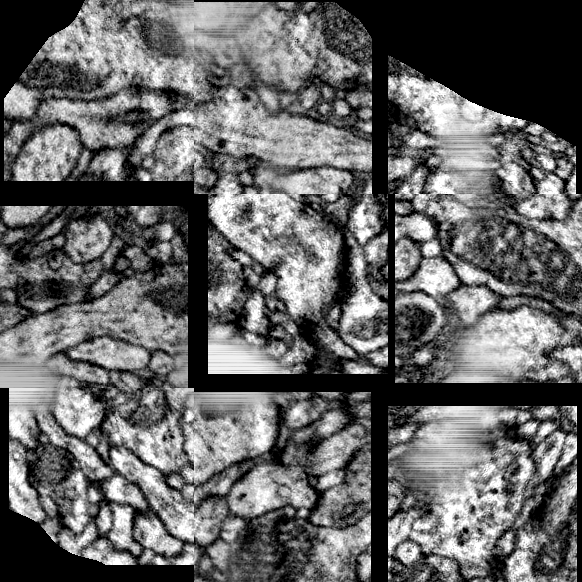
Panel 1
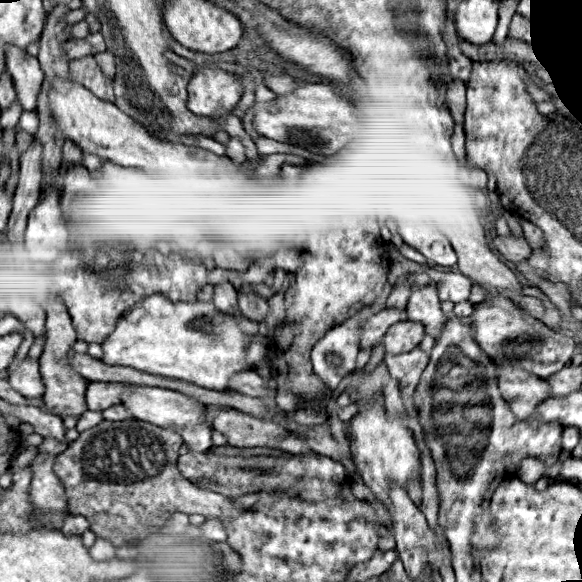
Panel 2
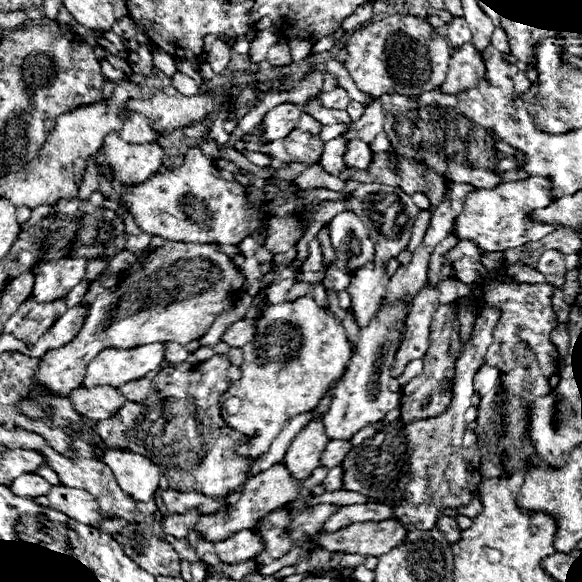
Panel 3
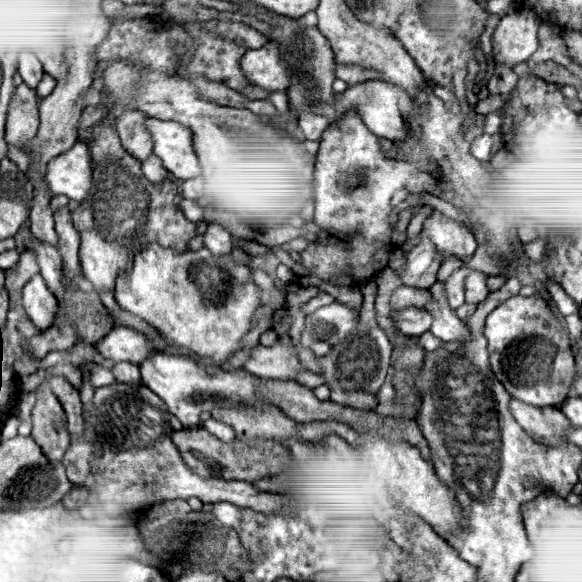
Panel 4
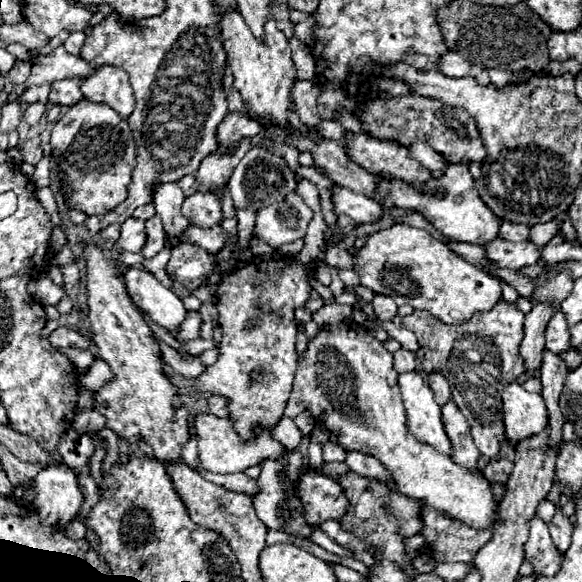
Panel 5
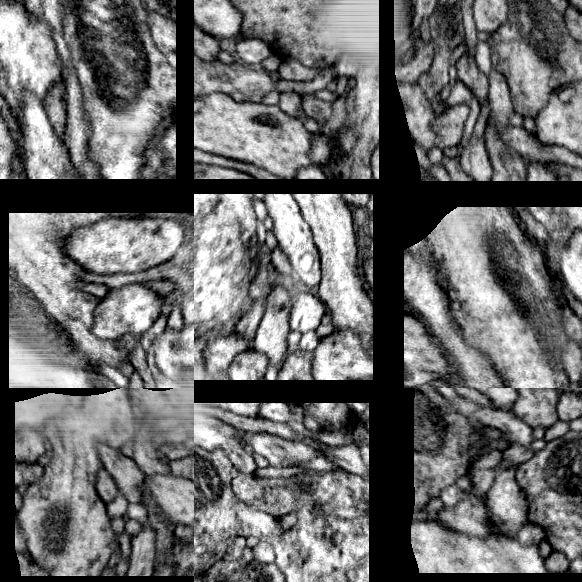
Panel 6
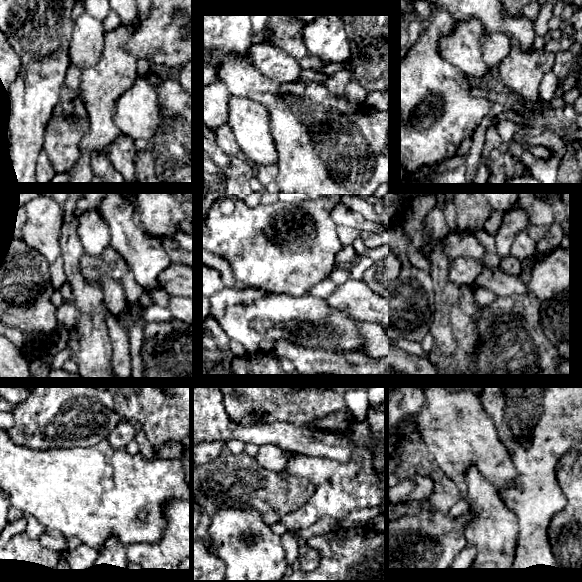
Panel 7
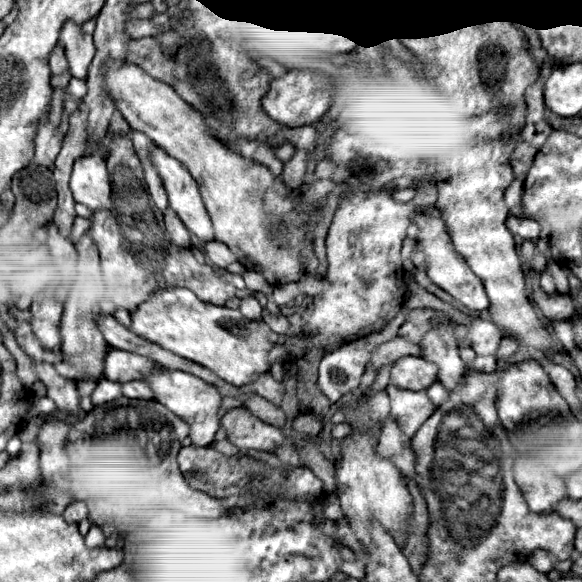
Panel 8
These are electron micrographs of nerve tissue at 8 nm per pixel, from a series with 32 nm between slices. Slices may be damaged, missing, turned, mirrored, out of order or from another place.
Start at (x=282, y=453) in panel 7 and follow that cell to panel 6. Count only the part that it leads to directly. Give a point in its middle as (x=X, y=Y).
(x=263, y=553)

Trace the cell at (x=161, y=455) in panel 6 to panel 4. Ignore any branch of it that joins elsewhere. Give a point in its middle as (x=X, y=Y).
(x=135, y=12)

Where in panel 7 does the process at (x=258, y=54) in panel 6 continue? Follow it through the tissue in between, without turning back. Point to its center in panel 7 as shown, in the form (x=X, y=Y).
(x=267, y=174)

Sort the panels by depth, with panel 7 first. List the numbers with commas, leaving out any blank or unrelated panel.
7, 3, 4, 5, 1, 8, 2, 6

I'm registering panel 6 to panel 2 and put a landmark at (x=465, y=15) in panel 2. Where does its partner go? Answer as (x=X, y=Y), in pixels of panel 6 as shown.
(x=570, y=267)

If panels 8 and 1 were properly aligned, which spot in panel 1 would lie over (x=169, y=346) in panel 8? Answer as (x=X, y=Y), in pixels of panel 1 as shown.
(x=203, y=475)

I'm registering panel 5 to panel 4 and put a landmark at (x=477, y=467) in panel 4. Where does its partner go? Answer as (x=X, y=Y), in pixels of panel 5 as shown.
(x=188, y=56)

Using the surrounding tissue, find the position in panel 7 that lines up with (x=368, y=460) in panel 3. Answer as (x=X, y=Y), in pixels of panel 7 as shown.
(x=176, y=340)

